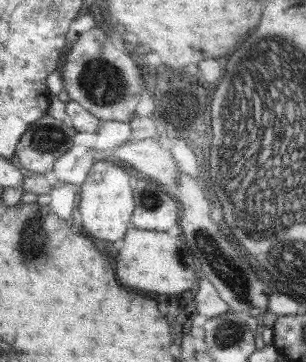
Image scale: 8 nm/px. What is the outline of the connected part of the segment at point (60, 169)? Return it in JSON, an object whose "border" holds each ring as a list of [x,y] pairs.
{"border":[[[76,145],[70,149],[70,153],[59,157],[52,172],[60,184],[73,183],[80,186],[84,183],[94,163],[96,162],[92,161],[92,157],[88,157],[88,149]]]}

